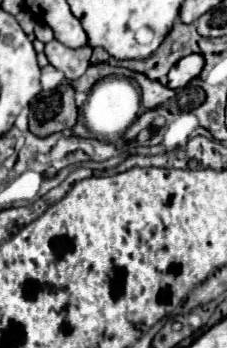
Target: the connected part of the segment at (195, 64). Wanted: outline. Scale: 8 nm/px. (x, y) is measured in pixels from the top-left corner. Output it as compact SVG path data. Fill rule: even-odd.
M190 54L182 60L178 60L172 70L168 72L168 88L184 88L190 80L200 76L204 68L204 56L202 54Z

